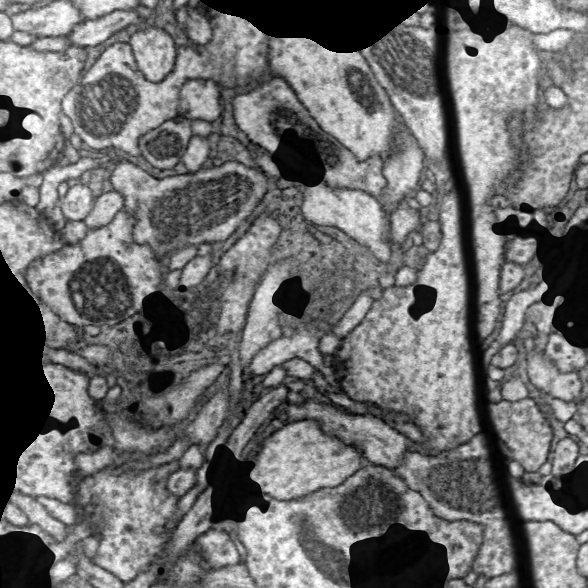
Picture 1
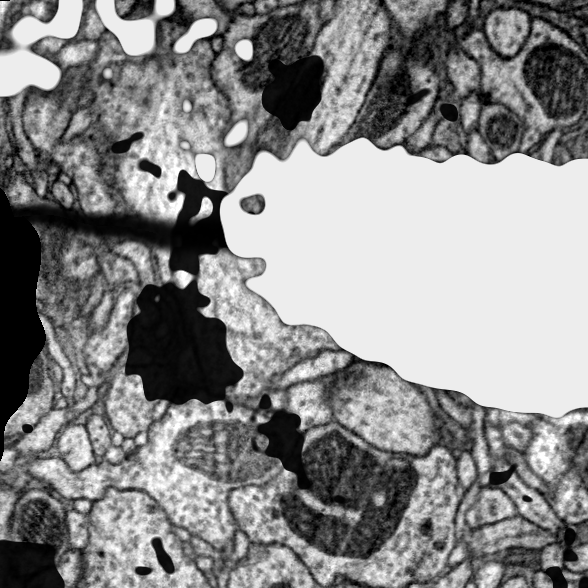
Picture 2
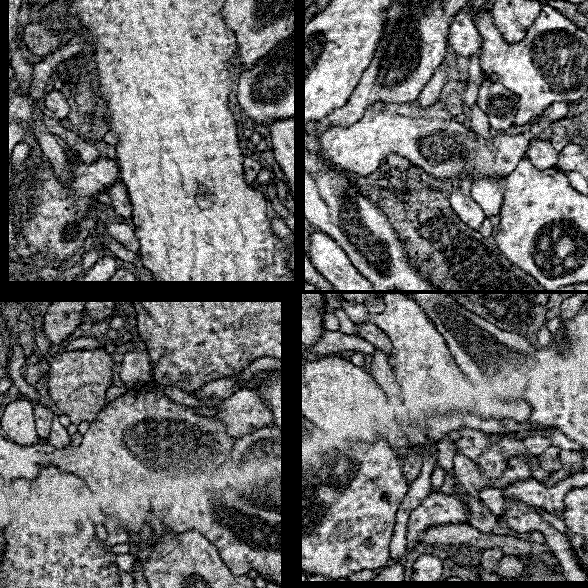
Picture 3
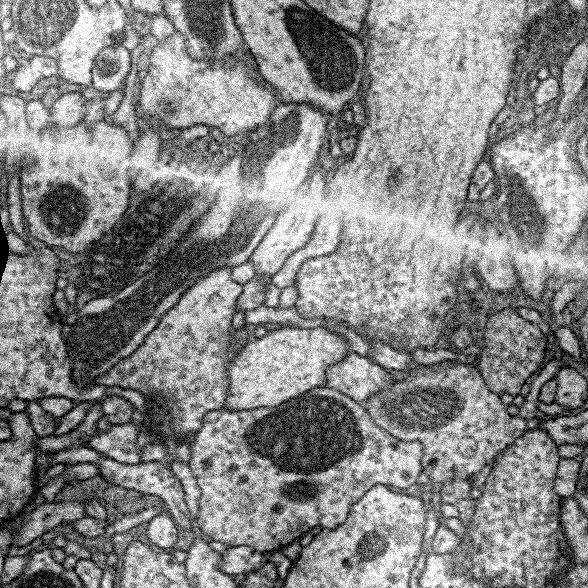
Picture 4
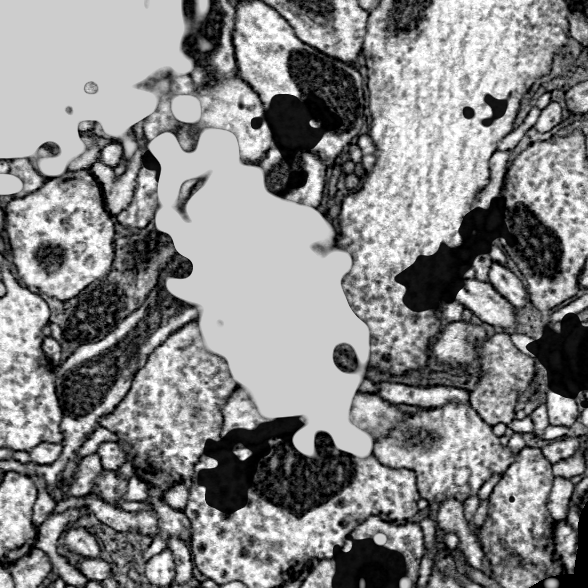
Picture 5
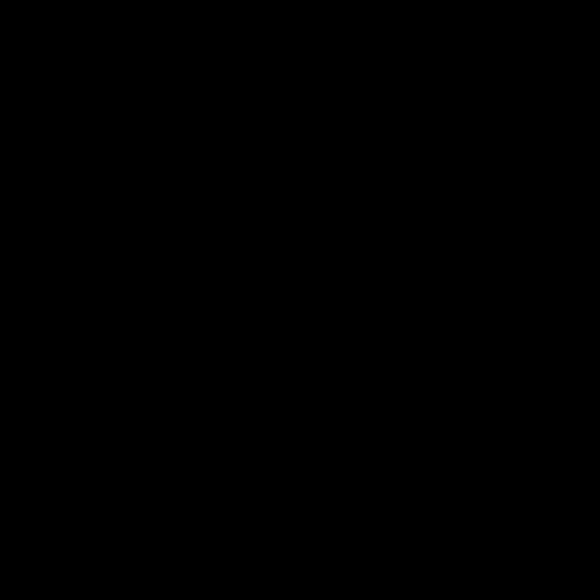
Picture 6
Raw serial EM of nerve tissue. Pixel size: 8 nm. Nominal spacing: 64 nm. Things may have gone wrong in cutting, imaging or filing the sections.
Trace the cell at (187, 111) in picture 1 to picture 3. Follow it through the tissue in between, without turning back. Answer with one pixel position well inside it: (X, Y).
(465, 40)

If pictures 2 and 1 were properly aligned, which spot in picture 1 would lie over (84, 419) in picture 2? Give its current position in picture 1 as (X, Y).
(579, 446)

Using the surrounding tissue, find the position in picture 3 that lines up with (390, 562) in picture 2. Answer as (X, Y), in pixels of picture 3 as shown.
(329, 547)

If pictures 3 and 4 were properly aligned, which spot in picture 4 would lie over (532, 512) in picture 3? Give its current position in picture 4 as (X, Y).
(59, 473)

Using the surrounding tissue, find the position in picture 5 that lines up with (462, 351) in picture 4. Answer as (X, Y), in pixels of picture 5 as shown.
(452, 379)

